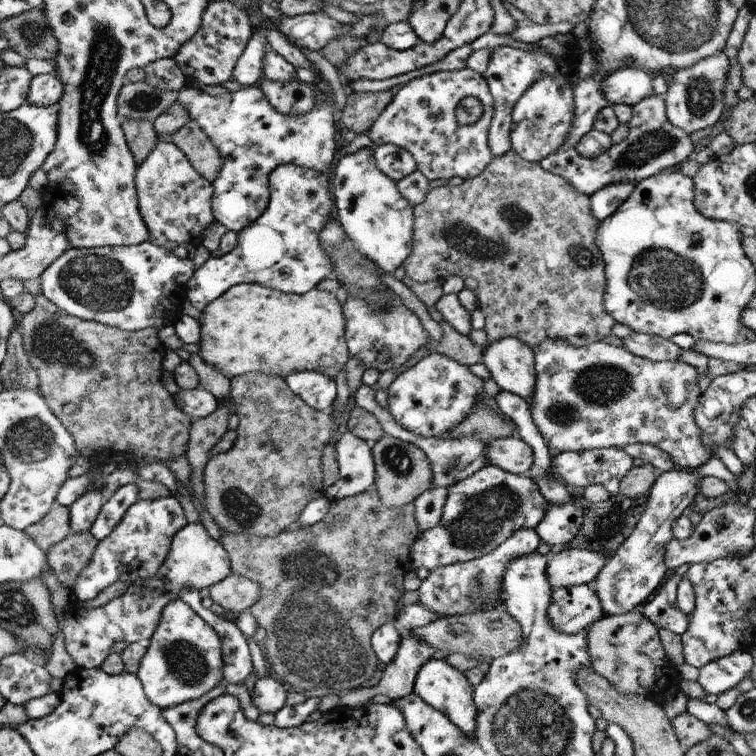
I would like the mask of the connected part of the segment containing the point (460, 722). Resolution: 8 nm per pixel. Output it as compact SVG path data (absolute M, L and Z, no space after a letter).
M432 658L426 664L422 664L422 668L416 674L416 682L414 682L414 693L422 698L426 704L442 712L452 724L456 724L456 727L468 736L474 734L477 724L474 690L475 688L466 680L464 673L450 666L444 659L435 660Z

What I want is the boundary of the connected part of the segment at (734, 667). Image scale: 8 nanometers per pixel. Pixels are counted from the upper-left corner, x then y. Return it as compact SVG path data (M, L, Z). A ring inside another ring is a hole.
M737 651L702 666L696 682L708 695L720 695L738 686L752 668L754 668L754 660L751 654Z

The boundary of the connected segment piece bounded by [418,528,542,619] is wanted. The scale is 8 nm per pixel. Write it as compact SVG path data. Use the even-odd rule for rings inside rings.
M522 528L488 555L464 563L434 568L418 588L418 604L426 606L430 612L436 612L440 619L492 610L495 608L494 602L501 600L503 596L502 580L508 562L536 552L541 543L535 529Z

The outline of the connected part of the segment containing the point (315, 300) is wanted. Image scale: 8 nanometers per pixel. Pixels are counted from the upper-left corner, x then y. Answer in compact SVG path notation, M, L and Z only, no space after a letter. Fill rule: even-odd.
M243 283L232 286L214 302L193 311L201 329L199 356L228 379L248 372L264 372L285 378L300 371L316 371L335 380L350 357L344 340L345 320L341 304L341 296L334 296L331 292L316 287L305 294L293 294L260 284Z

